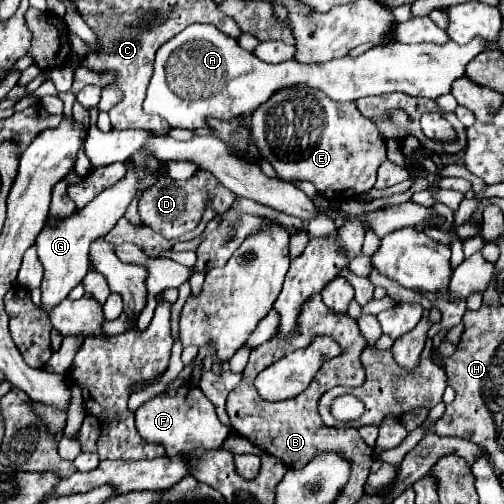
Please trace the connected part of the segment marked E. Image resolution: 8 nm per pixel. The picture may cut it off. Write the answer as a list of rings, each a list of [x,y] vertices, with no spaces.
[[[285,86],[277,90],[255,114],[251,116],[251,132],[261,150],[261,156],[277,170],[281,180],[307,180],[317,186],[317,190],[333,202],[349,200],[373,188],[377,168],[387,160],[385,140],[371,120],[361,116],[353,102],[331,102],[321,90],[309,90],[309,86]]]

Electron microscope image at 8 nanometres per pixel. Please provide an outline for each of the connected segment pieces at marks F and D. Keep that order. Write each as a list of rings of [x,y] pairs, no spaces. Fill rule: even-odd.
[[[181,386],[177,396],[173,398],[167,394],[159,394],[135,412],[135,422],[139,434],[149,442],[163,444],[169,456],[177,456],[195,448],[219,450],[219,446],[223,446],[225,438],[229,436],[229,428],[219,422],[215,406],[211,406],[211,402],[197,386]]]
[[[199,170],[193,178],[185,182],[175,182],[167,176],[161,176],[159,182],[155,182],[153,188],[145,190],[143,196],[139,198],[139,216],[145,226],[153,228],[167,240],[177,240],[179,236],[191,232],[199,224],[209,196],[211,196],[211,204],[217,214],[223,214],[225,210],[229,210],[231,208],[229,202],[233,204],[233,200],[237,198],[233,192],[225,190],[207,170]]]

